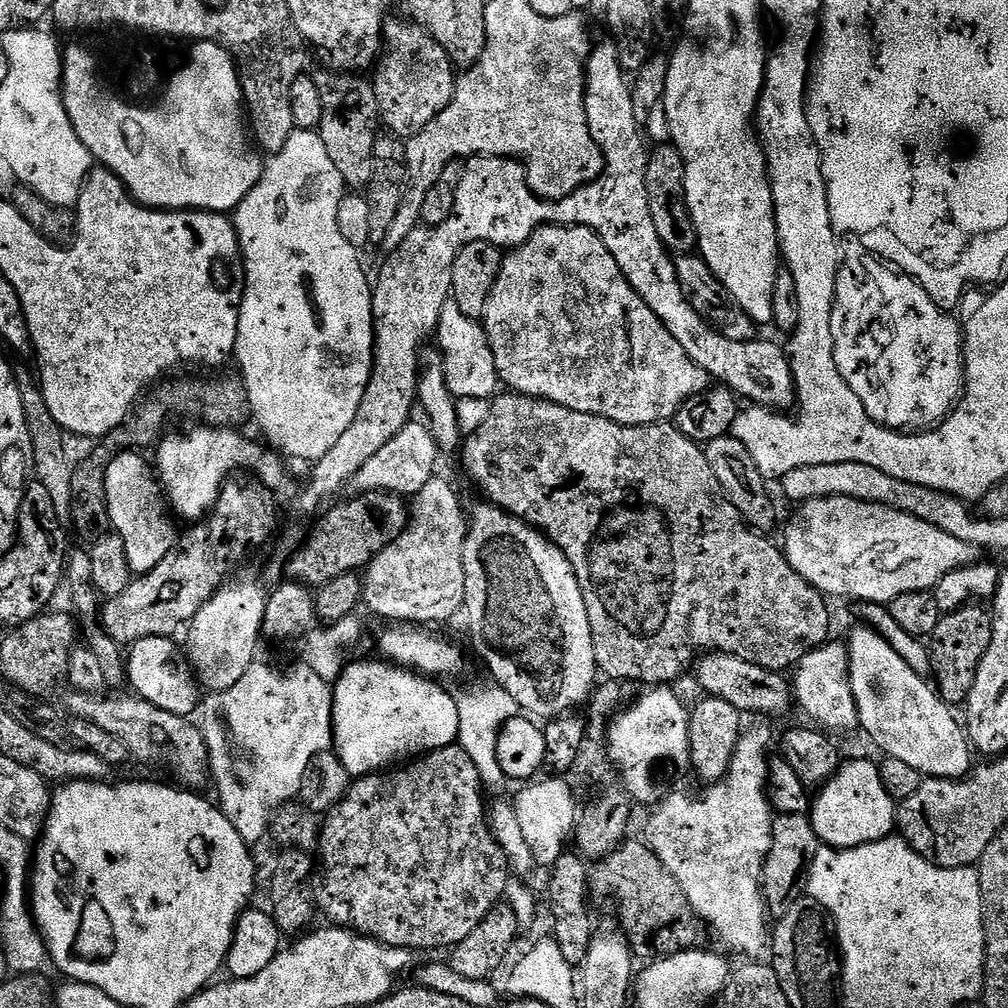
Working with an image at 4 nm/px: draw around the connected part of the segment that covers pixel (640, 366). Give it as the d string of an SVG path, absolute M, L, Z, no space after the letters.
M545 224L525 244L509 251L504 257L500 273L496 275L496 281L488 295L482 325L485 334L488 335L490 348L493 350L499 383L505 389L519 392L521 396L535 396L541 400L549 400L558 406L578 410L582 414L601 416L610 422L638 426L639 424L659 424L671 421L682 406L682 402L705 391L710 384L708 372L702 370L702 366L698 366L694 362L694 358L690 358L690 354L686 354L686 350L682 350L682 346L678 346L678 338L674 338L674 334L670 334L670 330L666 330L666 326L660 321L658 314L654 314L654 310L650 310L650 306L646 306L646 302L637 294L634 286L630 286L630 282L622 274L618 262L614 262L614 254L610 254L610 250L606 250L604 239L593 228L584 228L582 225Z

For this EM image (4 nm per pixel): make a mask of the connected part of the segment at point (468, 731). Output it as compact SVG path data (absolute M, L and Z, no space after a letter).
M495 682L487 683L476 684L473 688L464 688L461 692L455 693L460 731L458 743L466 750L466 754L470 754L470 762L474 762L480 775L480 783L485 789L500 788L506 784L502 766L498 766L498 738L506 722L521 715L518 702L510 698L508 691Z

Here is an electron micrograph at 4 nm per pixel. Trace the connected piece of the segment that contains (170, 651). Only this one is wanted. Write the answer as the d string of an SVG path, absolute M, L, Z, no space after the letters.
M147 636L136 640L127 655L127 677L131 689L159 709L179 716L193 715L199 707L202 694L195 673L185 653L167 636Z

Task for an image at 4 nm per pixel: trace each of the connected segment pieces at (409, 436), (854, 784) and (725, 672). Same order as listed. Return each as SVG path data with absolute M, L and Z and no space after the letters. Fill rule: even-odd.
M409 422L378 454L371 456L364 466L350 481L351 487L356 487L357 493L390 492L393 494L415 494L420 492L426 482L437 475L436 452L438 445L431 431L423 423ZM424 427L424 428L423 428Z
M847 759L841 763L835 775L819 789L820 794L810 804L810 828L821 839L820 842L832 848L857 848L871 841L887 839L893 835L898 822L896 801L890 796L876 762L871 760Z
M707 653L696 666L698 682L707 695L730 702L741 713L784 714L794 704L791 683L783 673L766 670L756 663L746 662L734 655Z

